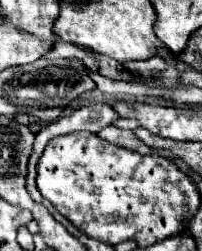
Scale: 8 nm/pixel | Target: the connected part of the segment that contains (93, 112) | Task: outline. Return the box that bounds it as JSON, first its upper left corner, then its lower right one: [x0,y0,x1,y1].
[27,103,119,193]

